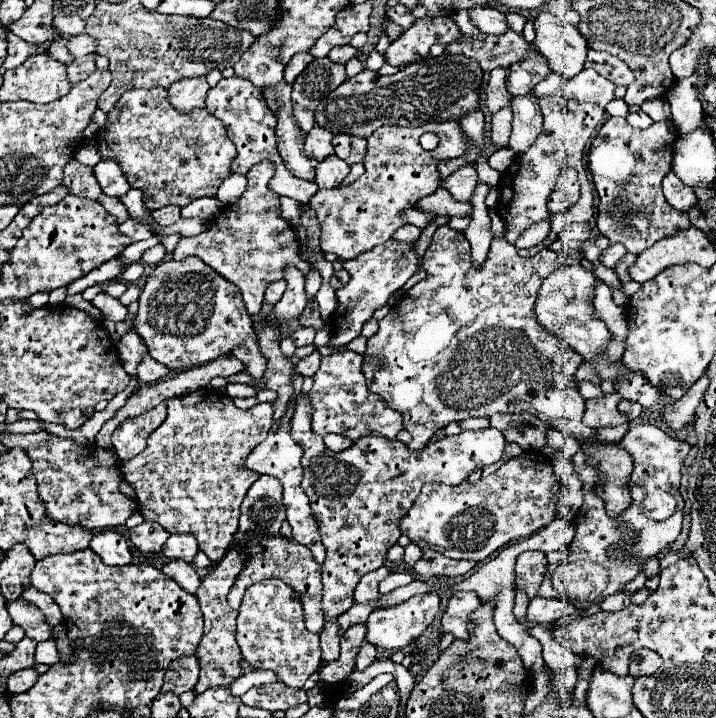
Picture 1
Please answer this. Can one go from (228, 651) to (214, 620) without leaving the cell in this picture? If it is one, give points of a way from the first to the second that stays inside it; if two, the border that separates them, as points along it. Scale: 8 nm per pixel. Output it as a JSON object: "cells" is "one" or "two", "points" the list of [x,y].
{"cells":"one","points":[[222,635]]}

